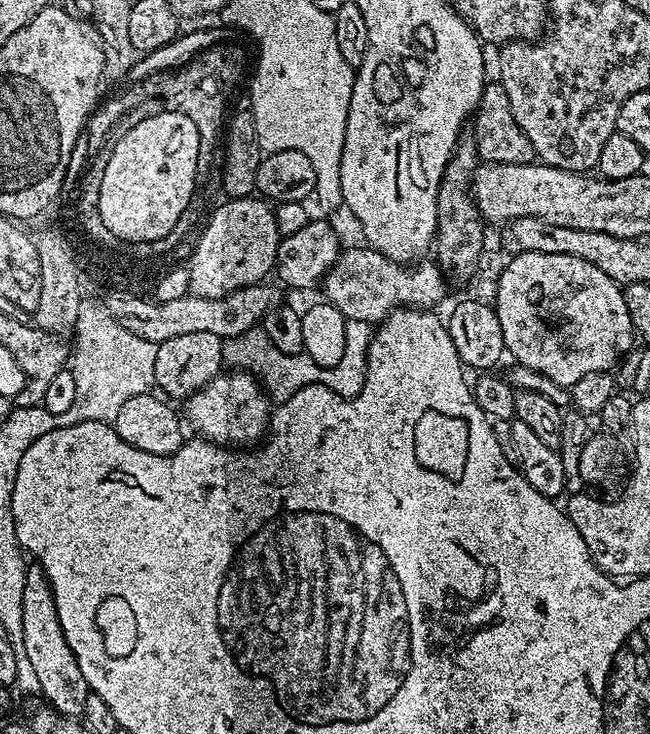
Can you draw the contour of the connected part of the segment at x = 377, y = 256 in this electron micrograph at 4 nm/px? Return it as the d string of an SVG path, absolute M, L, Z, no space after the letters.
M367 246L345 247L339 258L324 275L323 299L341 311L347 321L357 320L373 326L385 320L395 308L435 309L444 296L446 277L435 262L417 263L415 266L399 264Z

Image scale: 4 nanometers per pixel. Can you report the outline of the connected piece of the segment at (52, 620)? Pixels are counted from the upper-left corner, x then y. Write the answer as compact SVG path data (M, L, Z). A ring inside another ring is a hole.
M39 566L29 567L24 573L22 590L22 642L19 647L30 658L34 674L38 677L39 695L44 695L47 707L60 713L65 718L76 718L81 715L89 694L86 678L78 670L78 662L62 634L58 614L54 606L54 594L44 569Z

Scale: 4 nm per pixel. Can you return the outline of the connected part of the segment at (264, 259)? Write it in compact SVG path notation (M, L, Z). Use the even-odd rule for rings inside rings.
M228 198L223 202L225 204L216 213L213 211L207 217L207 223L200 233L200 240L197 241L190 263L187 265L190 274L188 290L193 296L220 298L239 288L259 284L265 279L264 275L267 272L269 275L276 266L276 251L281 236L275 224L273 209L260 198Z

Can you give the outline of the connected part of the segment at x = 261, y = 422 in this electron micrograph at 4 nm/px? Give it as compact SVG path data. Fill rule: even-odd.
M224 370L183 401L182 416L197 437L221 446L248 446L251 440L259 441L269 427L270 401L255 376L239 370Z

